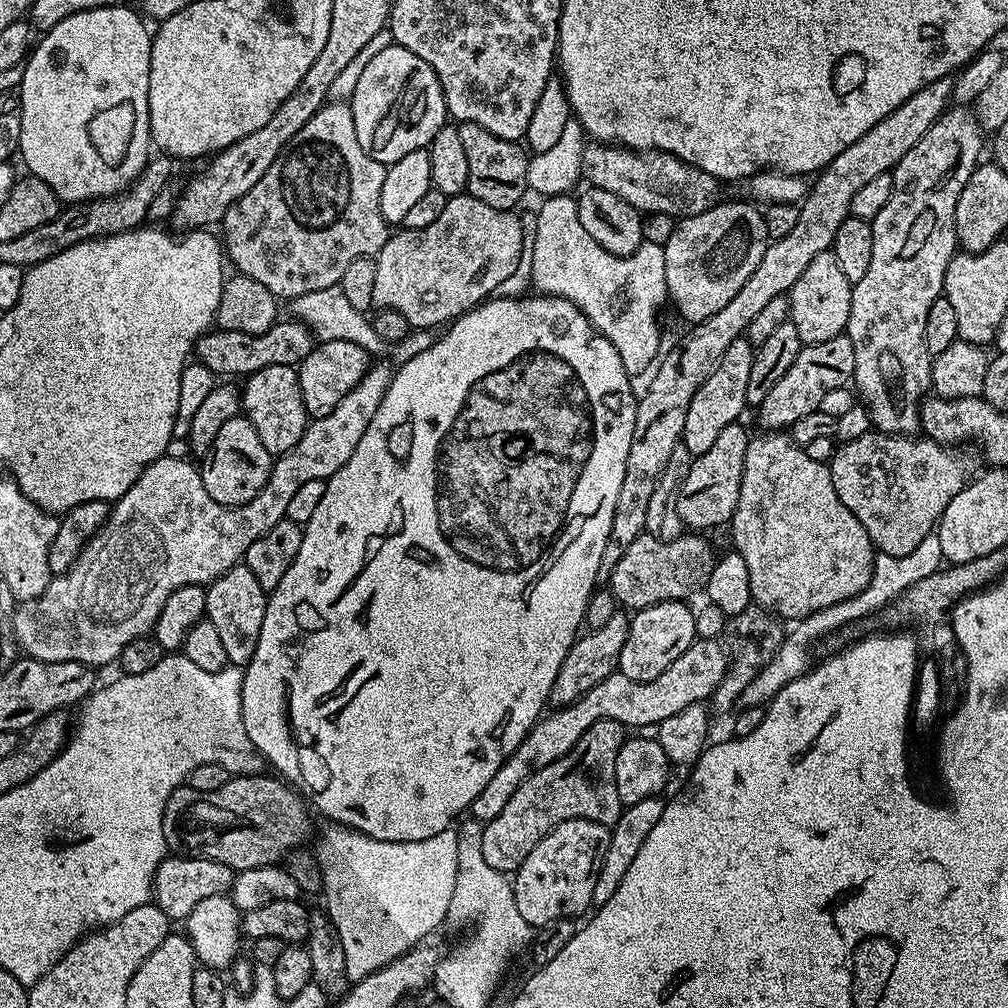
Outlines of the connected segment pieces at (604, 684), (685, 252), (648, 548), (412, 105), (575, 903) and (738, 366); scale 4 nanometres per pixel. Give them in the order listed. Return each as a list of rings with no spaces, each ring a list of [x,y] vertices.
[[[697,638],[658,678],[650,682],[634,682],[634,678],[626,678],[619,670],[610,674],[610,678],[602,678],[594,690],[582,694],[574,703],[568,704],[565,708],[556,708],[547,714],[541,715],[536,724],[526,734],[526,738],[510,754],[510,758],[486,782],[486,790],[474,798],[470,809],[471,819],[487,822],[498,818],[502,810],[506,807],[506,802],[510,802],[510,797],[514,795],[514,790],[522,786],[522,782],[528,776],[533,776],[539,768],[550,766],[558,758],[562,758],[594,726],[594,722],[603,720],[613,720],[624,725],[625,729],[637,730],[642,726],[651,724],[661,724],[666,722],[666,718],[671,718],[673,714],[679,714],[686,710],[686,706],[704,704],[718,689],[718,684],[722,682],[728,672],[729,655],[725,645],[719,639],[699,639]]]
[[[717,202],[702,210],[702,214],[683,217],[662,245],[670,302],[689,325],[718,314],[742,290],[746,278],[758,270],[758,262],[762,262],[762,254],[766,254],[770,243],[764,213],[755,203],[724,203]]]
[[[648,532],[634,538],[634,543],[618,558],[618,562],[612,571],[610,590],[616,595],[617,605],[626,607],[628,610],[639,610],[646,606],[654,606],[658,602],[667,600],[687,601],[696,591],[707,589],[708,579],[714,570],[718,556],[712,553],[712,548],[703,540],[700,534],[685,534],[673,540],[656,540]]]
[[[395,42],[366,62],[350,103],[362,150],[385,166],[398,162],[410,150],[427,148],[449,119],[438,74],[418,54],[410,54]]]
[[[567,820],[550,830],[550,834],[546,834],[546,838],[542,838],[542,842],[538,842],[538,846],[530,850],[530,854],[526,854],[526,862],[522,862],[512,880],[514,902],[518,902],[518,911],[522,913],[522,918],[526,918],[530,925],[539,926],[555,920],[571,920],[580,918],[580,915],[583,917],[592,908],[594,882],[598,882],[598,870],[602,870],[606,846],[610,846],[609,825],[593,820]]]
[[[741,338],[730,342],[726,354],[714,366],[710,378],[698,386],[698,394],[690,402],[690,410],[686,410],[686,426],[682,442],[686,450],[695,458],[706,454],[710,446],[714,446],[718,434],[726,430],[726,426],[737,423],[741,419],[740,415],[749,407],[746,402],[746,385],[750,378],[750,366],[754,366],[754,345],[746,338]]]

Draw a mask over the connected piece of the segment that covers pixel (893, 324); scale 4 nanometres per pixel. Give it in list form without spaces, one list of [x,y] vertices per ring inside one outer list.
[[[949,107],[896,163],[891,171],[894,190],[890,194],[890,202],[886,202],[882,211],[870,221],[874,250],[870,254],[866,275],[852,286],[846,335],[854,346],[854,388],[866,405],[873,429],[877,432],[889,432],[891,436],[916,436],[921,431],[920,405],[932,386],[933,357],[926,350],[926,314],[930,314],[930,306],[934,306],[943,293],[946,266],[958,251],[958,198],[981,159],[980,147],[986,144],[983,138],[975,111]]]

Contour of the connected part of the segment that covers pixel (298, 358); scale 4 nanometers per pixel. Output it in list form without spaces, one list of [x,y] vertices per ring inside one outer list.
[[[281,319],[261,336],[209,330],[200,337],[195,346],[195,359],[205,364],[217,378],[247,378],[266,366],[298,366],[314,347],[314,337],[299,320],[287,319]]]

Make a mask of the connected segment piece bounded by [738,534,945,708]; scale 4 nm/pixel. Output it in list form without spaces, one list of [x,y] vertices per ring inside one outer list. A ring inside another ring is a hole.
[[[933,534],[922,538],[910,554],[901,556],[891,556],[885,552],[876,552],[874,566],[872,567],[872,577],[866,586],[854,598],[846,598],[846,602],[838,602],[834,606],[826,606],[826,610],[818,610],[809,616],[803,616],[801,620],[795,621],[785,631],[784,640],[776,654],[769,658],[762,666],[760,673],[752,682],[747,684],[746,690],[742,691],[738,704],[740,708],[764,708],[770,701],[776,697],[778,692],[790,682],[794,682],[800,676],[804,675],[810,667],[812,652],[812,643],[819,636],[828,636],[831,632],[836,632],[839,628],[844,628],[847,624],[852,624],[855,620],[860,620],[863,616],[868,616],[871,612],[886,608],[893,600],[897,600],[903,592],[910,586],[922,582],[922,578],[930,578],[930,574],[939,572],[945,563],[942,554],[942,542]]]

